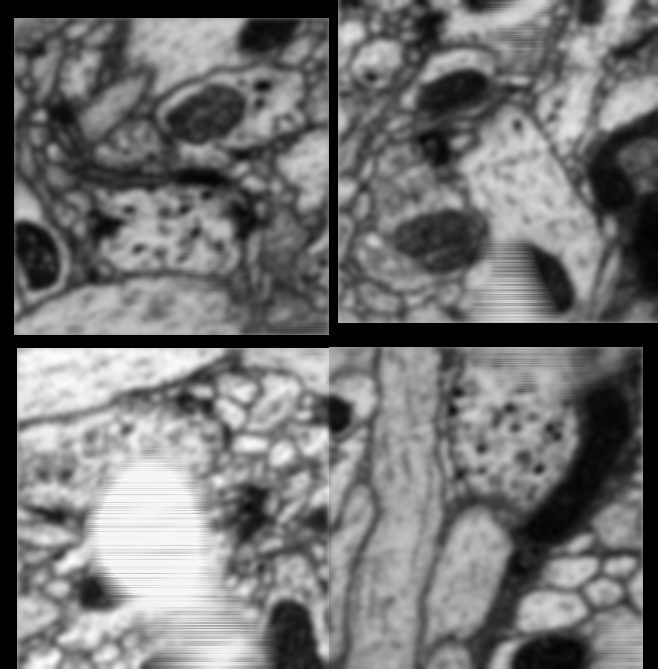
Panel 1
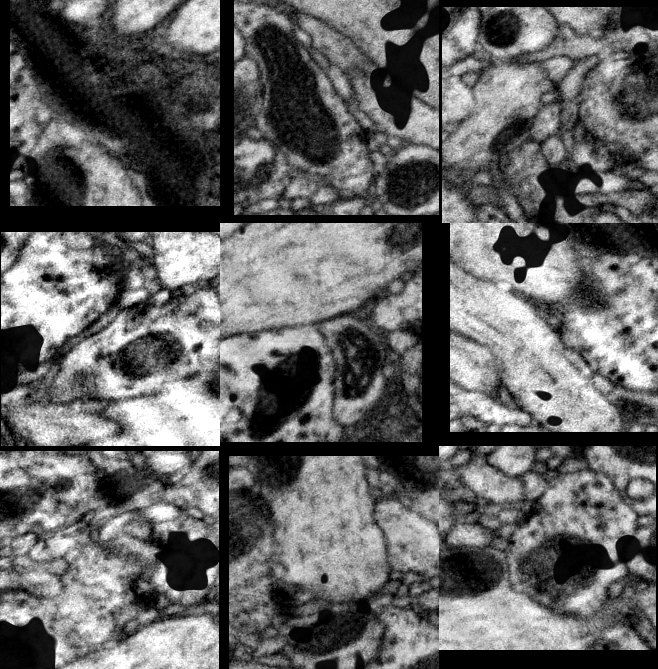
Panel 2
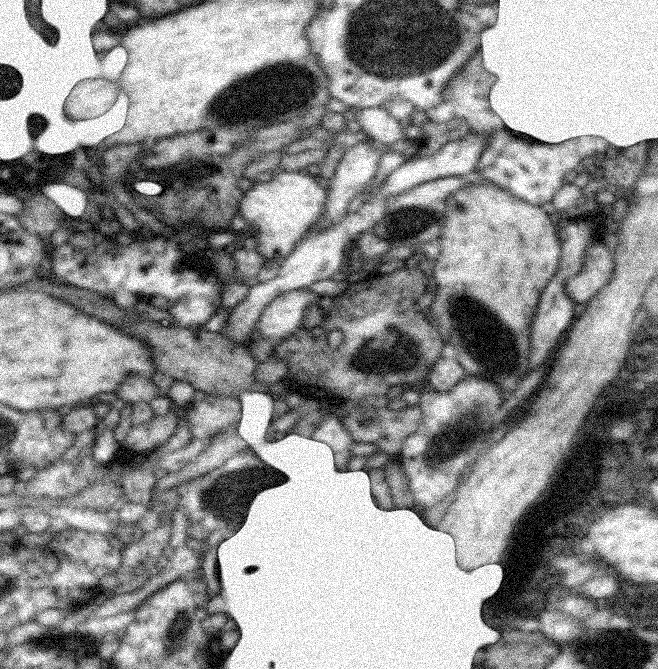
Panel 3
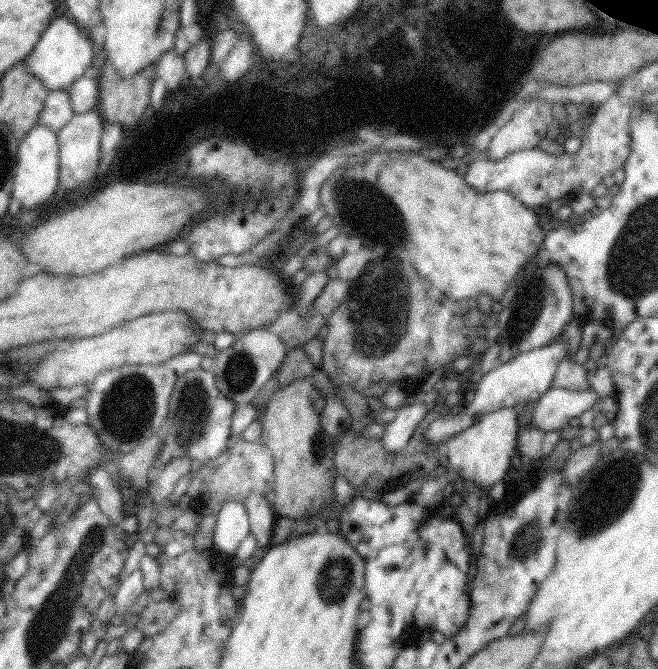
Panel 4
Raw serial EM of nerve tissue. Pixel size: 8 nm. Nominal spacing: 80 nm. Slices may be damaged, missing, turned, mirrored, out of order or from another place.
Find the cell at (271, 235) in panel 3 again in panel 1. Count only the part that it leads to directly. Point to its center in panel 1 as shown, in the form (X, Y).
(309, 165)

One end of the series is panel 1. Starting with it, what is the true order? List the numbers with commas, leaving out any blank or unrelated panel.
1, 2, 4, 3

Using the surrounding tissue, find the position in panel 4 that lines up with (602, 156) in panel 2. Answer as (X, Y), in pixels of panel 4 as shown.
(398, 391)

